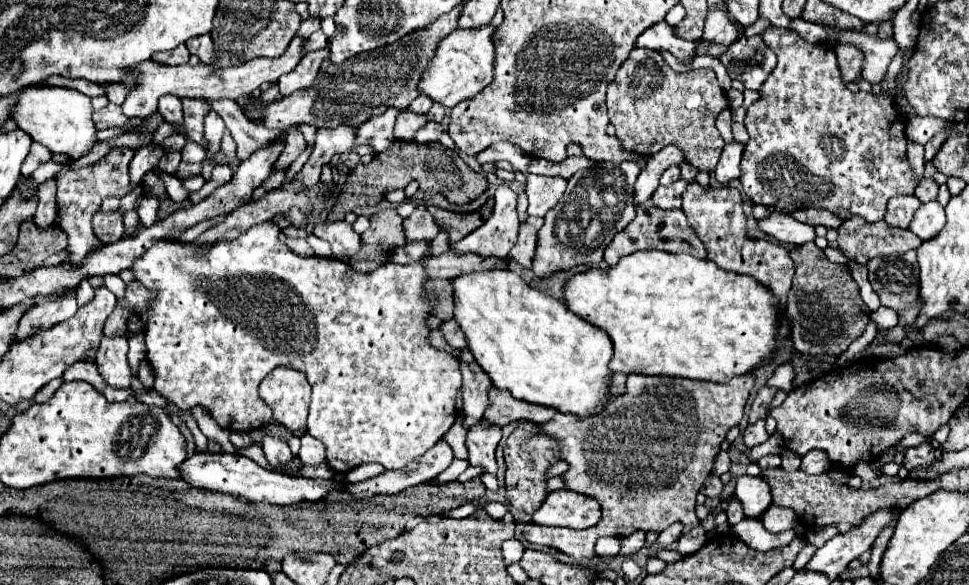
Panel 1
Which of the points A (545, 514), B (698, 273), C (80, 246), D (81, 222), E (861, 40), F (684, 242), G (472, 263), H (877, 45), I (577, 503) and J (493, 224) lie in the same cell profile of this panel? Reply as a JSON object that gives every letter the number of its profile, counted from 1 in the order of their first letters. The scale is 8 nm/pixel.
{"A":1,"B":2,"C":3,"D":3,"E":4,"F":5,"G":6,"H":4,"I":1,"J":7}

